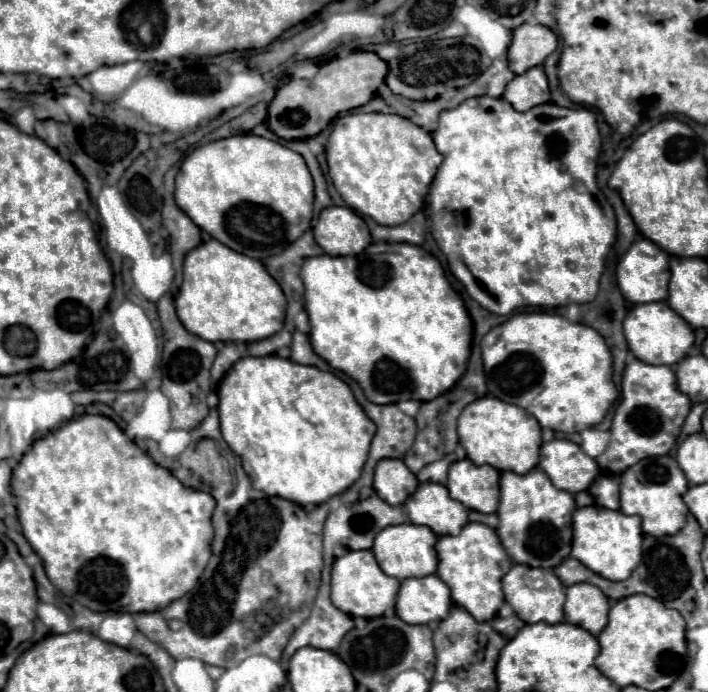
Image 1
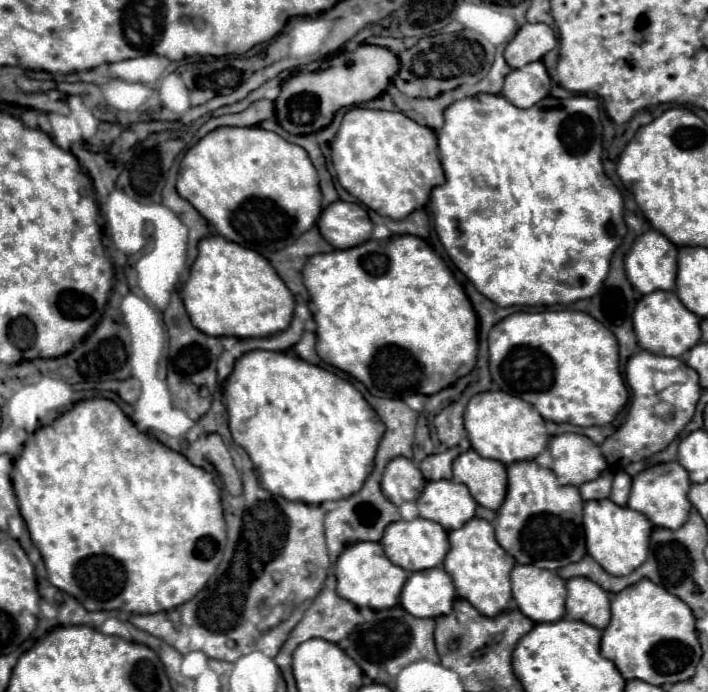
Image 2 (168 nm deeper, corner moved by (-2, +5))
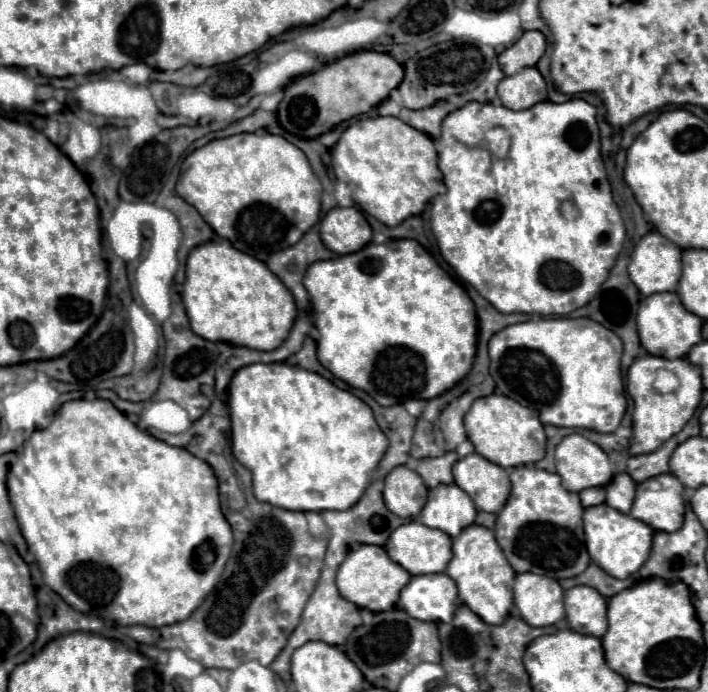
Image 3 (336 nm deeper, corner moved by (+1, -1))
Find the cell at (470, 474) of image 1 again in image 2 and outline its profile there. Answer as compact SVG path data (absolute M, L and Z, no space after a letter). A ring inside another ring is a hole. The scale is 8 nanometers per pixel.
M474 449L454 459L454 481L464 483L472 497L492 511L496 511L506 497L506 465L484 459Z

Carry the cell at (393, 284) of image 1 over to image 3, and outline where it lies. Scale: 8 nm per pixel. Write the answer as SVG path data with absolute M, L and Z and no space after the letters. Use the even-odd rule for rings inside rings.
M391 239L383 245L369 243L361 251L341 255L327 261L317 261L307 267L303 285L311 297L313 315L315 315L315 327L319 329L319 343L317 343L317 359L325 369L329 369L337 379L345 381L353 389L363 389L369 393L379 405L397 405L407 399L433 399L445 391L449 391L455 383L459 383L473 365L473 357L477 351L477 315L475 305L469 299L467 291L451 279L451 275L437 265L437 261L413 239Z

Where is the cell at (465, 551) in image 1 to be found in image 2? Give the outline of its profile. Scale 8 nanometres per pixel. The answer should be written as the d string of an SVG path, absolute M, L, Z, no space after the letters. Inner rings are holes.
M470 519L462 529L450 531L450 551L444 559L444 569L454 577L454 587L456 593L470 601L482 615L486 617L496 617L500 615L510 597L512 597L512 587L510 587L510 571L514 569L516 561L510 557L496 541L494 537L494 527L486 519Z

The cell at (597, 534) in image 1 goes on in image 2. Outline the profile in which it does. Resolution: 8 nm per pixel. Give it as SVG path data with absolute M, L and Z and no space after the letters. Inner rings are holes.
M610 499L586 501L584 533L586 533L588 555L592 555L602 565L602 569L606 569L610 575L630 575L648 557L652 523L646 517L642 517L642 513L630 507L620 507Z

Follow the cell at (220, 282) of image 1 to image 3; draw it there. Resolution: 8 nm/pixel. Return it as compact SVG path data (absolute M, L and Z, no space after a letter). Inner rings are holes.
M207 241L189 253L181 299L195 335L259 351L277 349L297 315L293 295L277 275L259 259L231 247L229 241Z

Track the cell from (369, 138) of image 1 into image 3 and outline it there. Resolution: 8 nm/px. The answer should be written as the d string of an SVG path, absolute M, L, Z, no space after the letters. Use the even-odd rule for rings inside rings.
M362 116L351 122L349 127L344 125L343 135L335 147L326 148L331 154L331 163L337 181L347 183L353 191L353 201L365 211L367 215L375 217L377 221L395 227L411 215L421 215L425 205L435 197L445 193L443 175L437 167L437 151L429 135L413 129L405 121L397 117L368 117Z

